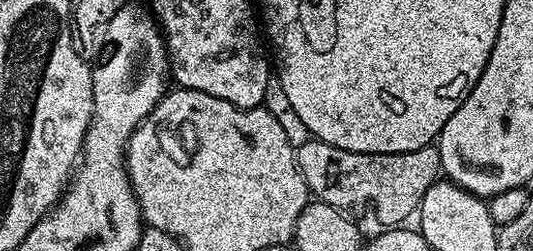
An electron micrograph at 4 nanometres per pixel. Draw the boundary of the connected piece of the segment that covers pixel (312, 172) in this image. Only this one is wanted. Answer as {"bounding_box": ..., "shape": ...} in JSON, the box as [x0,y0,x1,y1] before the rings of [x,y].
{"bounding_box":[295,138,442,226],"shape":[[[310,138],[306,144],[295,149],[297,168],[303,174],[310,193],[327,206],[335,206],[346,214],[370,212],[381,226],[401,226],[421,207],[421,200],[432,184],[442,175],[441,156],[436,147],[420,148],[414,152],[399,154],[363,154],[351,150],[339,150],[339,146],[327,146],[327,142]]]}

